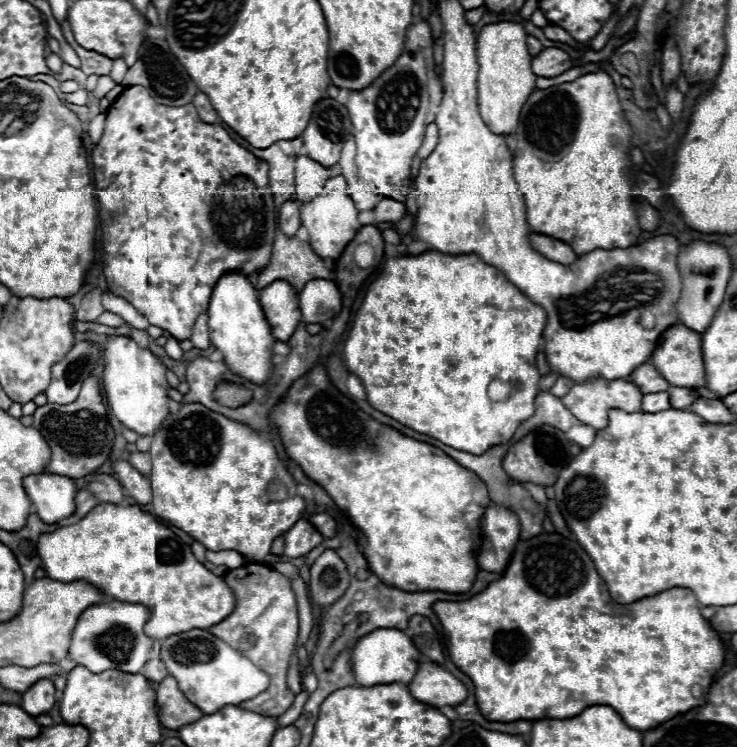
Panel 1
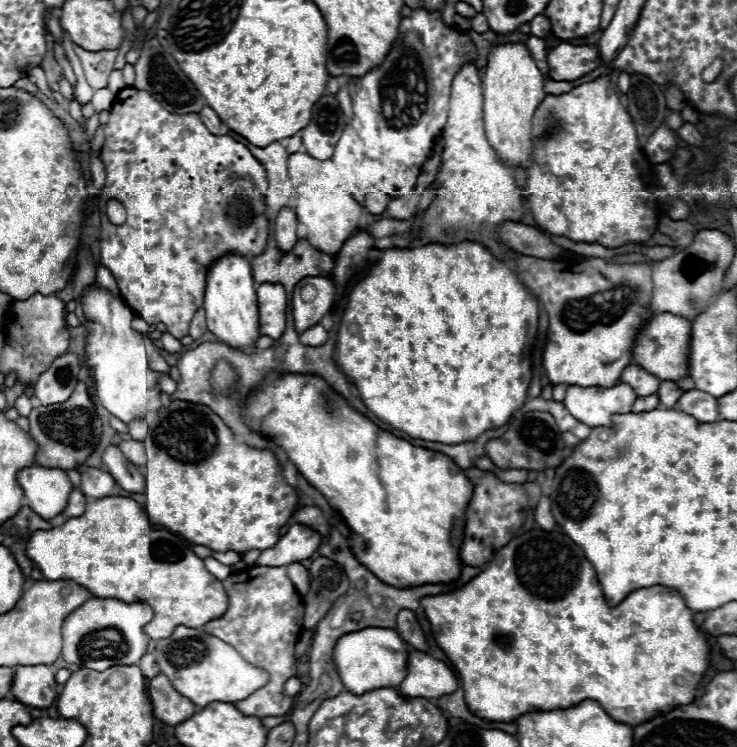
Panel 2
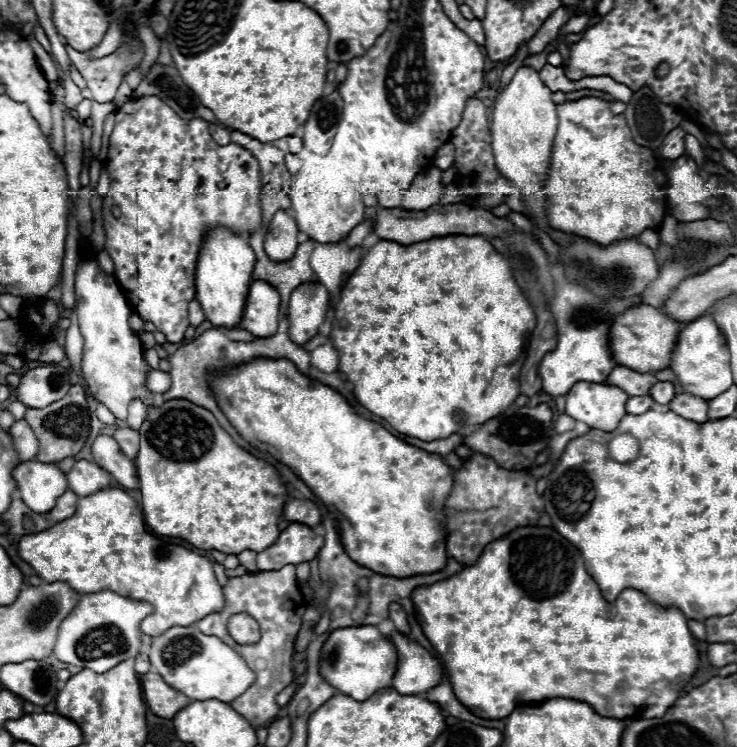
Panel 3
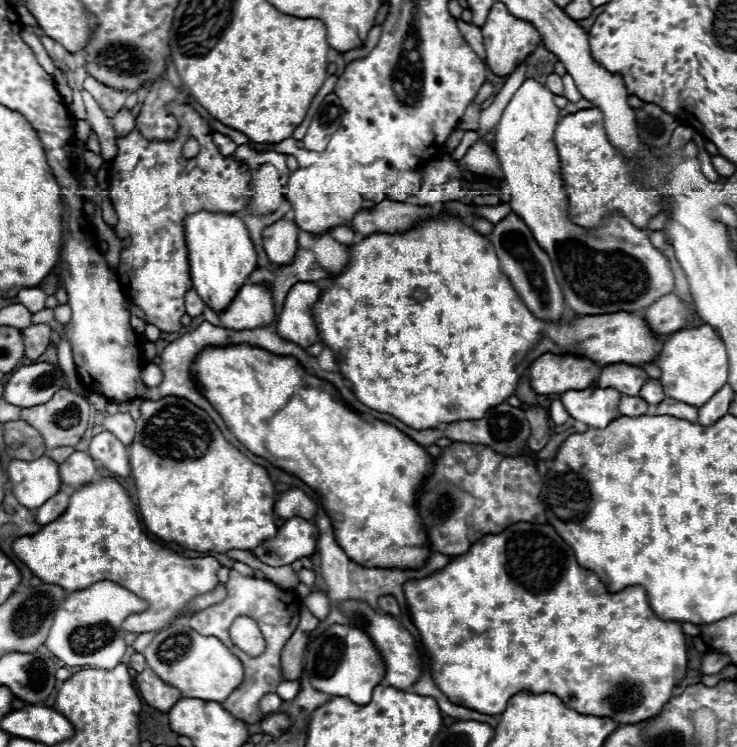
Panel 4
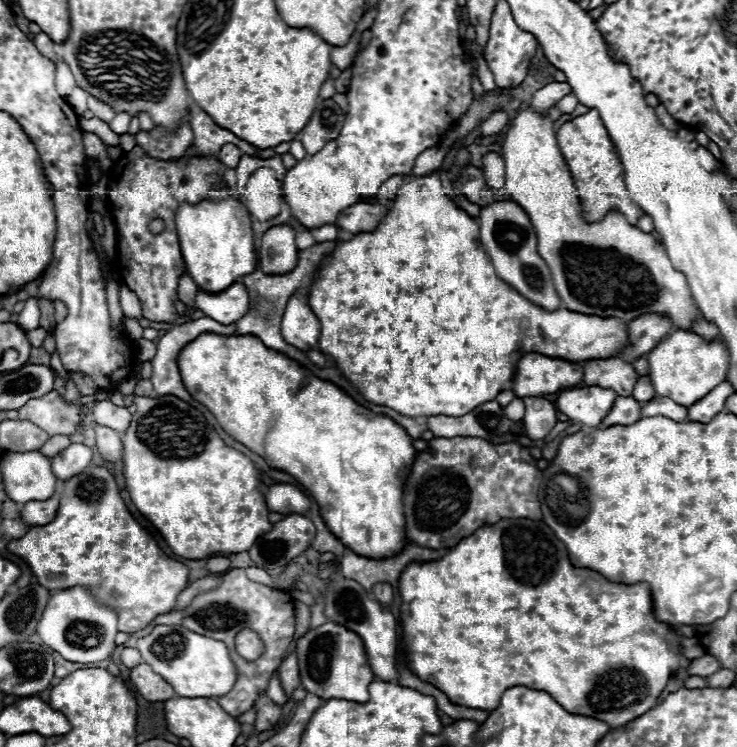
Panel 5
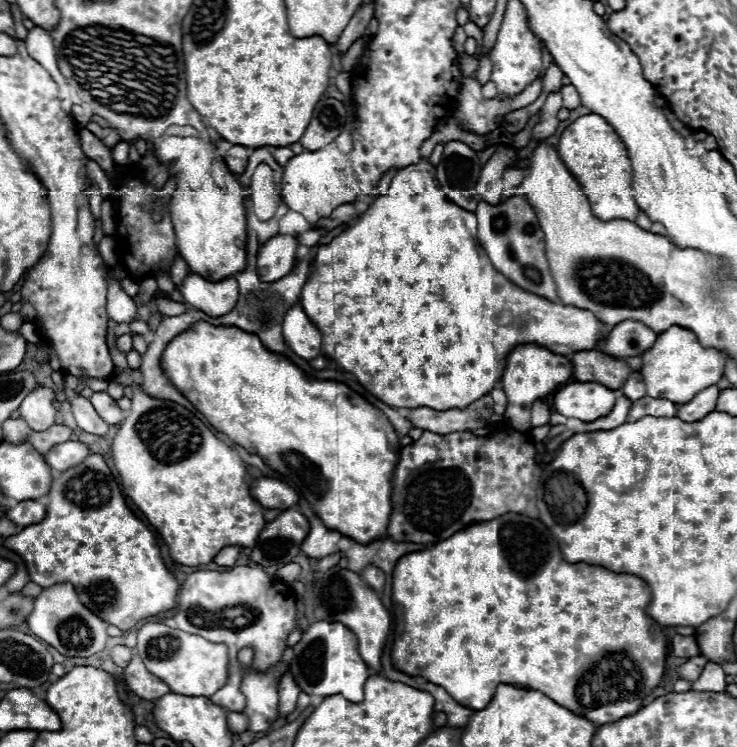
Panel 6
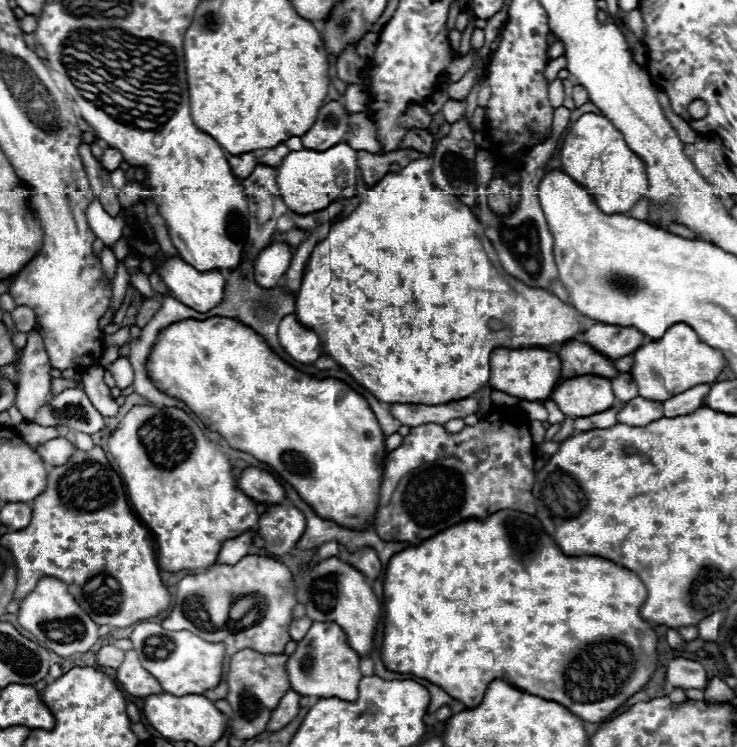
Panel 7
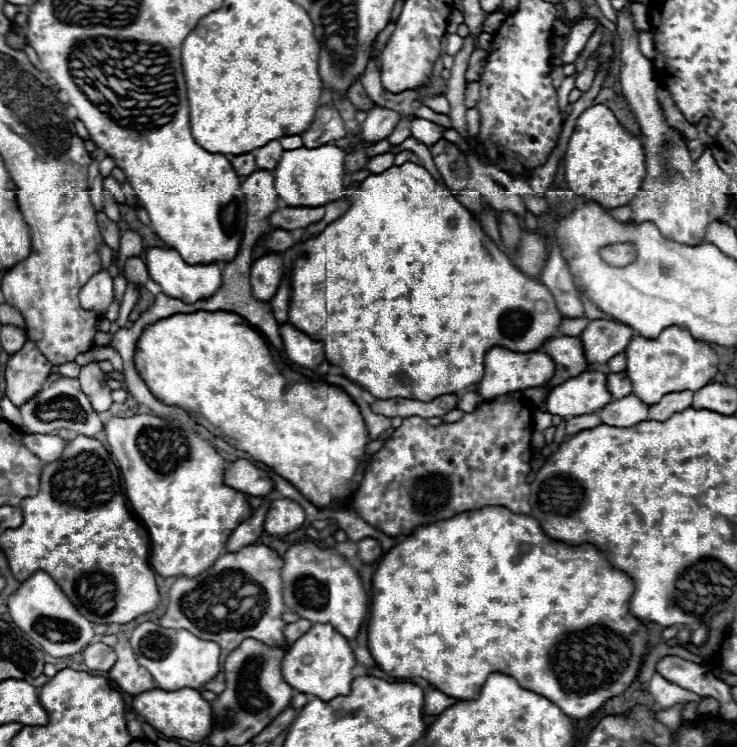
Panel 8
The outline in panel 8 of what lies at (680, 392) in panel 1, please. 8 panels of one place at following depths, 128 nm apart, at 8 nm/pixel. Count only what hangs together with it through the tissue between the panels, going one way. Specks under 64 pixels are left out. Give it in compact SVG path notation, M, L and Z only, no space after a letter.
M624 372L618 374L608 374L608 392L612 394L614 400L620 400L624 396L632 394L632 384Z

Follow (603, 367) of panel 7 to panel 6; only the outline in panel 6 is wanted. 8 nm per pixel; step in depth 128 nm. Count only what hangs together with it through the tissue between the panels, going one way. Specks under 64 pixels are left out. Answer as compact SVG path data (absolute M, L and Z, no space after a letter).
M582 350L570 356L572 376L578 382L600 382L606 388L618 390L632 374L624 360L608 356L598 350Z

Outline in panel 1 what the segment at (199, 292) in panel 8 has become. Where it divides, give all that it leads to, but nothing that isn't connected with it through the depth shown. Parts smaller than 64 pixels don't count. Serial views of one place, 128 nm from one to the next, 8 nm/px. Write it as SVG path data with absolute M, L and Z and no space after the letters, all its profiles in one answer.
M276 280L260 290L260 306L270 324L272 336L280 342L288 342L300 324L298 294L284 280Z

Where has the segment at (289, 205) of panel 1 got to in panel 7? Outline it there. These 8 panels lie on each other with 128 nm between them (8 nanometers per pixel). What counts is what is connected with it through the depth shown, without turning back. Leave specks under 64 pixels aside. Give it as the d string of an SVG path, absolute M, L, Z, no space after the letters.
M272 244L264 248L254 262L254 280L260 288L274 288L280 284L292 260L288 244Z

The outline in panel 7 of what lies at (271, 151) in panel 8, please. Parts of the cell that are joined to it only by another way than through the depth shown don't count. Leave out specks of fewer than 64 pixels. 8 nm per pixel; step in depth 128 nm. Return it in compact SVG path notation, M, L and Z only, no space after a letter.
M278 144L278 146L270 148L270 150L260 158L260 162L262 162L262 164L274 164L274 168L276 168L288 152L290 152L290 150L288 150L284 144Z

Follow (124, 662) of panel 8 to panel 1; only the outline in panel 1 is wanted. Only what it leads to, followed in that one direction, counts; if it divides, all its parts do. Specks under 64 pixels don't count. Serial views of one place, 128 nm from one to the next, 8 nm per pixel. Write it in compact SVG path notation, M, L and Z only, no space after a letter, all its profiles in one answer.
M166 676L166 680L156 686L156 708L160 724L172 730L192 724L204 716L200 708L186 700L172 676Z

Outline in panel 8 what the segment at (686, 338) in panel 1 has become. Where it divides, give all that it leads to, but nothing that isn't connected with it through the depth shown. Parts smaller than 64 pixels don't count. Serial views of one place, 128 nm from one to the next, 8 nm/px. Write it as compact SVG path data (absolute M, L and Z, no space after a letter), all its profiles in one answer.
M406 162L402 166L392 166L382 174L370 174L361 184L352 206L346 210L344 216L330 222L324 232L318 236L310 236L304 242L296 242L294 256L290 260L290 302L288 302L288 322L298 328L300 332L308 334L314 340L324 344L326 360L334 366L342 368L342 374L368 390L374 398L388 400L402 397L410 400L434 400L434 396L442 396L446 392L464 390L484 376L484 354L494 348L502 346L512 352L532 352L538 350L546 338L558 336L558 324L562 320L560 312L556 310L554 298L548 288L528 276L524 276L508 256L496 264L496 260L486 252L482 238L486 234L474 222L472 214L450 194L448 188L438 186L432 174L414 162Z

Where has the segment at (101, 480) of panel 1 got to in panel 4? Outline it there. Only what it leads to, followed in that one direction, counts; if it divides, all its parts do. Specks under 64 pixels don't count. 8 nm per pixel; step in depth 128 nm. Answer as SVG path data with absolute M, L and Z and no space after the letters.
M74 450L68 460L64 460L62 464L58 464L58 472L64 484L72 486L74 490L84 486L86 482L94 480L96 474L96 462L88 452L80 452Z

